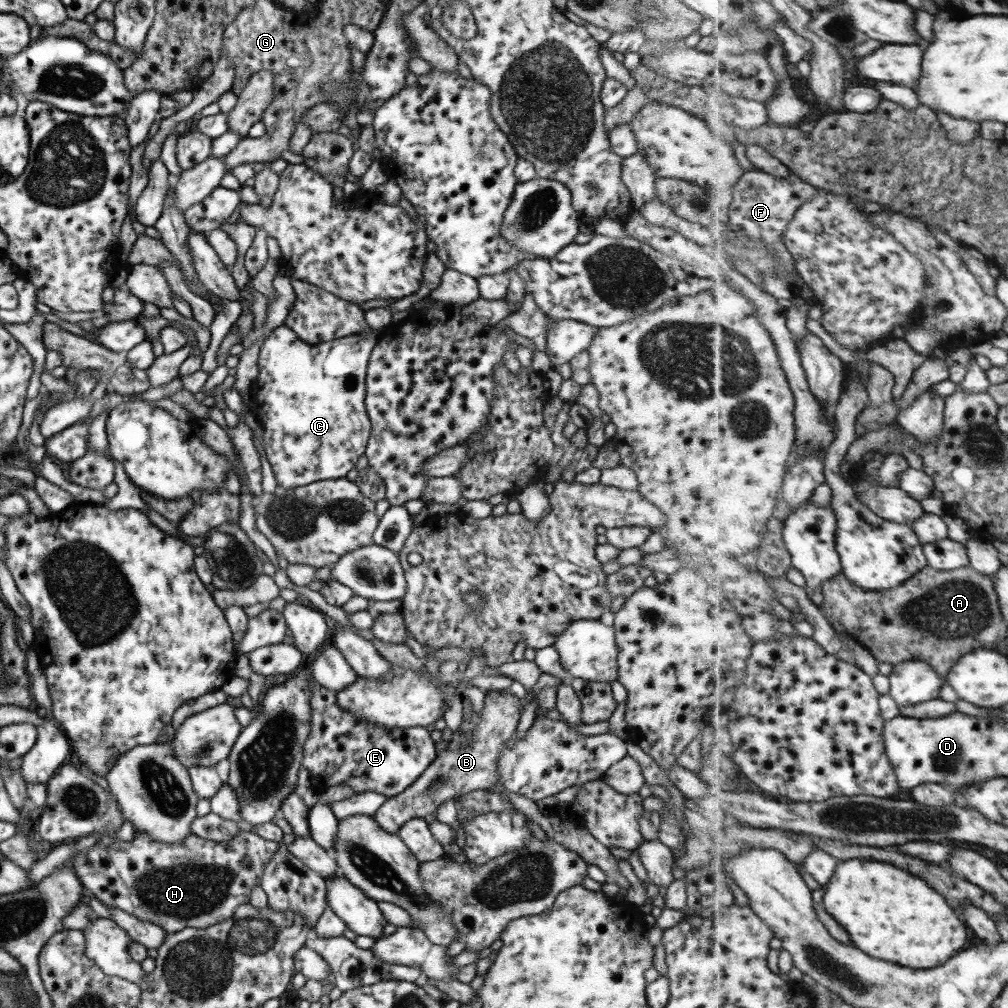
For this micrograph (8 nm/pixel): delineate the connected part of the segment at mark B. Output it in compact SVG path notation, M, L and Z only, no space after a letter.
M504 690L484 692L486 705L481 713L472 710L471 719L462 721L460 732L449 733L447 749L442 751L442 754L437 753L430 766L426 767L406 790L387 797L386 802L373 814L382 830L397 834L400 827L413 818L427 820L433 817L438 807L446 800L474 790L486 790L491 784L496 784L499 777L497 758L516 732L523 701Z

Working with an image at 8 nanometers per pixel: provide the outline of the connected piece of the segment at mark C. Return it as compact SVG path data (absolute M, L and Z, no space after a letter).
M285 324L276 327L267 335L265 341L261 344L259 352L259 375L254 382L252 393L252 411L258 416L260 423L264 428L263 448L266 451L266 457L272 467L272 472L276 477L278 487L282 489L294 489L300 486L307 486L314 482L326 481L331 479L346 478L347 473L356 468L359 458L365 454L367 442L371 435L371 420L369 419L366 405L366 387L365 378L367 375L367 364L373 348L376 346L380 335L380 330L368 331L350 336L331 340L330 342L311 345L297 337L297 334L290 330Z

